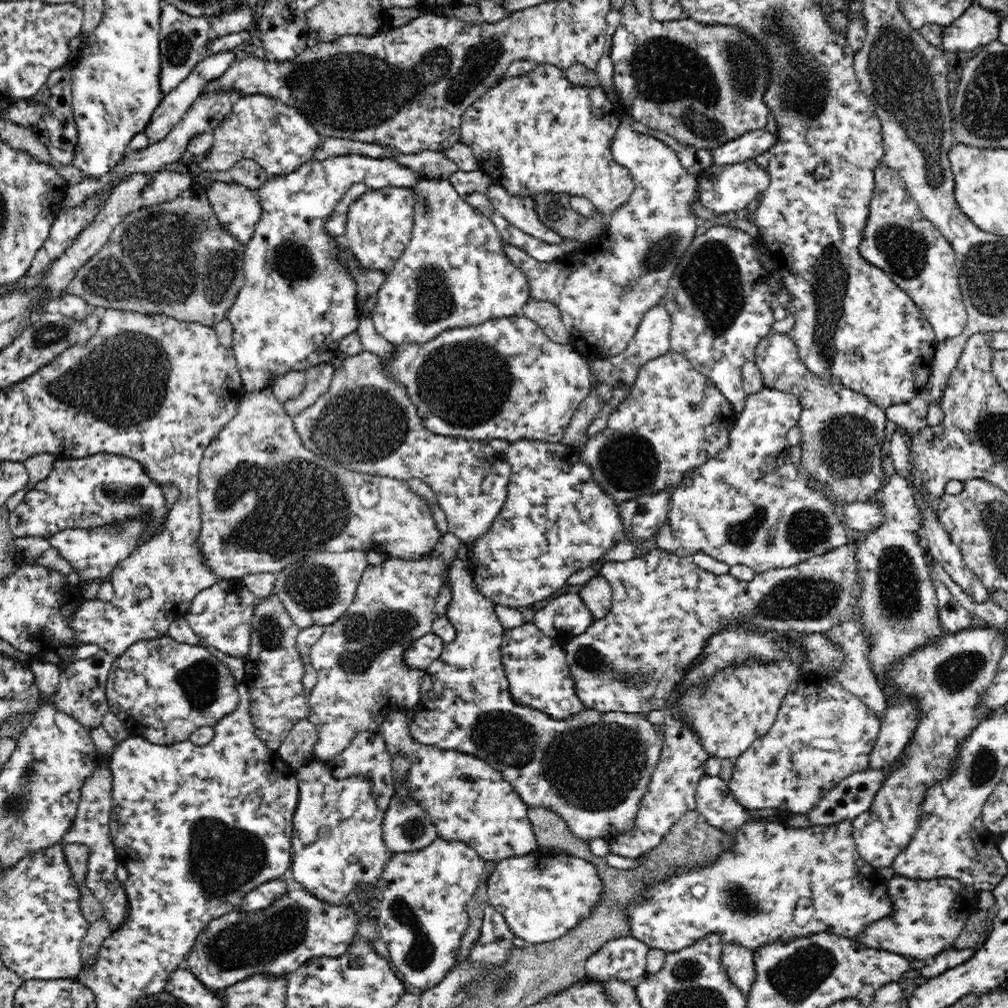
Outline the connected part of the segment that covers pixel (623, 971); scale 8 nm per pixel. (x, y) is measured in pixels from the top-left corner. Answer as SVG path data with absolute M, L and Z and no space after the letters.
M632 935L608 941L586 960L586 978L606 980L608 976L633 983L646 974L650 947Z

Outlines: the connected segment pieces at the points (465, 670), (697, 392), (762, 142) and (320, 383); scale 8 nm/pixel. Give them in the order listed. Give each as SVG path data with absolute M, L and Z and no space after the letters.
M458 557L453 560L449 568L448 580L451 582L452 587L452 602L450 602L450 606L446 608L446 617L448 617L448 620L452 622L452 625L454 625L456 629L456 639L452 642L445 643L440 658L437 658L430 666L427 666L425 670L425 677L421 684L421 698L418 700L418 704L410 710L413 718L409 724L410 733L413 734L413 737L417 739L419 743L439 746L444 750L457 750L458 752L472 754L480 758L480 760L487 762L492 768L502 773L502 777L504 777L506 781L514 787L514 790L521 795L526 805L529 807L544 806L548 809L552 809L552 811L558 813L558 815L568 823L568 827L570 827L570 831L574 833L574 836L585 842L592 842L592 838L602 838L607 841L610 840L612 836L622 834L624 831L628 830L635 821L635 815L637 814L640 801L647 791L647 786L650 784L652 774L654 770L656 770L656 765L661 757L662 735L656 729L656 725L648 721L647 716L644 714L619 712L599 713L596 710L590 709L578 711L566 720L553 719L549 714L541 710L518 704L512 698L512 693L510 693L506 671L501 659L500 649L505 628L496 616L494 610L495 604L478 592L469 571L465 569L465 563L458 559Z
M668 352L646 363L638 372L634 386L630 388L627 394L628 396L622 400L622 403L612 411L612 414L610 414L607 419L606 430L602 430L598 434L586 438L586 442L579 449L580 460L591 468L594 480L602 487L602 491L606 492L608 497L614 499L615 502L634 501L639 497L649 497L654 494L663 493L667 489L673 489L674 486L677 487L678 484L680 484L680 481L686 477L687 473L689 474L701 464L704 464L704 462L709 461L710 458L720 456L720 454L732 444L732 442L730 442L730 431L734 429L734 424L738 421L739 412L732 408L729 400L726 399L726 396L710 381L710 378L707 378L704 374L694 369L694 365L682 357L681 354Z
M766 129L747 132L711 151L714 165L745 162L764 155L776 144L776 133Z
M331 363L311 367L306 371L306 388L298 398L284 404L288 415L295 417L306 407L314 404L320 395L325 394L330 387L335 368Z

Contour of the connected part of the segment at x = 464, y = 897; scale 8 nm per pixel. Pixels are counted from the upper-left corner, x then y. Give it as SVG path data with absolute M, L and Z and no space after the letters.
M438 838L432 845L417 853L394 853L382 874L382 887L378 890L375 923L380 938L386 942L390 958L402 973L406 985L422 991L436 987L456 966L459 943L469 926L469 903L485 872L485 861L478 857L470 845L447 842Z

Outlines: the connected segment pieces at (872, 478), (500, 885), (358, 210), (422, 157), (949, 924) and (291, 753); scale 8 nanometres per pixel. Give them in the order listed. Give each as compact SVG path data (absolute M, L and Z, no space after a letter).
M770 334L755 348L755 364L761 371L765 387L798 398L801 415L798 427L802 431L802 469L810 474L811 485L834 490L832 496L847 503L865 502L880 492L884 482L882 446L886 438L885 409L873 404L861 393L820 380L802 363L793 338L788 334Z
M539 850L522 857L496 861L487 881L492 908L500 912L514 936L530 943L547 943L589 918L604 900L605 884L593 863L569 854L544 857Z
M393 186L381 189L368 188L365 193L350 203L345 234L342 239L356 255L362 267L380 269L388 274L410 242L413 231L414 204L413 189Z
M423 150L418 154L402 154L397 151L397 156L390 160L396 160L428 179L442 179L442 176L450 176L459 171L458 165L440 151Z
M895 875L889 881L889 894L893 898L893 917L865 926L855 937L870 948L909 955L911 959L930 961L938 953L952 948L969 915L979 910L978 891L965 889L947 877L918 881Z
M308 718L300 719L278 748L278 754L286 764L298 770L303 764L303 755L312 754L317 741L317 728Z

